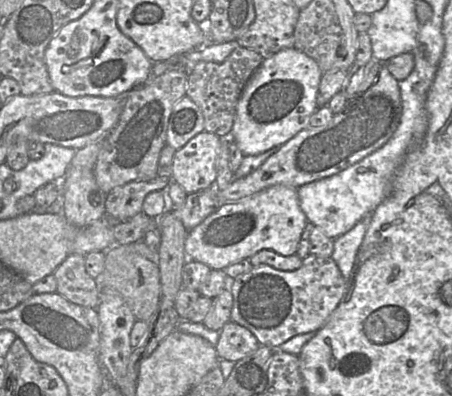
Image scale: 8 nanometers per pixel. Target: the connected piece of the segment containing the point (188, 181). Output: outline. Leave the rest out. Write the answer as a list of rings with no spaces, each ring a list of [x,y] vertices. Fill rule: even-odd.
[[[201,132],[176,150],[172,163],[172,179],[187,194],[209,188],[216,180],[221,138]]]

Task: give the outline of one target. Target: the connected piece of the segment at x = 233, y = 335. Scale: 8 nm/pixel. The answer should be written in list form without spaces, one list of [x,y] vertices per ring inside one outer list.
[[[229,321],[219,332],[219,340],[215,345],[219,359],[237,362],[260,347],[254,334],[235,322]]]

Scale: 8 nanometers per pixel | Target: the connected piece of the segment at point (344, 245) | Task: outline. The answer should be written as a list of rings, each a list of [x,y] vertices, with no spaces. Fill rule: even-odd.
[[[365,216],[348,232],[334,239],[334,249],[331,258],[336,262],[346,280],[353,269],[369,223],[370,216]]]

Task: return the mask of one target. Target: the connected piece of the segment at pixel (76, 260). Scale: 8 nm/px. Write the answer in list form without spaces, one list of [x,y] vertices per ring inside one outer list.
[[[71,253],[52,275],[57,282],[57,293],[74,304],[97,308],[102,286],[86,272],[85,255]]]

